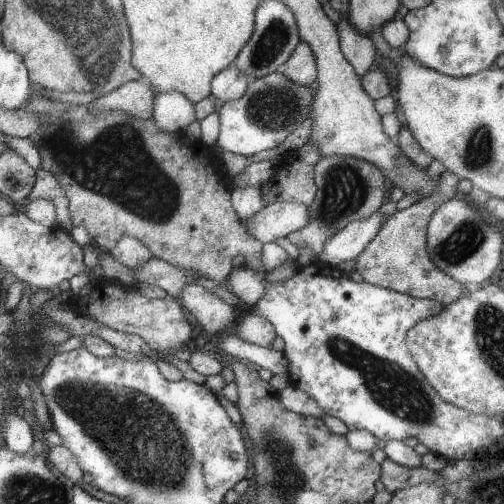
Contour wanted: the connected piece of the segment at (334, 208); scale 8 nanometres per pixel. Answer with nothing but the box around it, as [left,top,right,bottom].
[286,156,387,258]

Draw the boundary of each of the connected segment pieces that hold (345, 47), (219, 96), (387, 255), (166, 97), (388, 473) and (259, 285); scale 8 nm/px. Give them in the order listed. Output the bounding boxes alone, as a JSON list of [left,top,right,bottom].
[[337,16,378,76],[211,68,249,104],[355,170,479,306],[153,90,196,132],[381,458,440,494],[227,265,266,311]]

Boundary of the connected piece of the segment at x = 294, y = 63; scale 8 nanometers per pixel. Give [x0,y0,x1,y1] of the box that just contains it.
[280,40,319,86]

